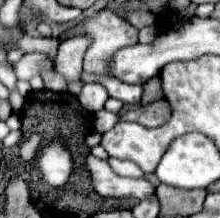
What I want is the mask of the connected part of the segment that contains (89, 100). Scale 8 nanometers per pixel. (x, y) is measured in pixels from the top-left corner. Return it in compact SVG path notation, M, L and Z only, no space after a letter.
M85 83L81 93L79 93L79 103L83 105L83 109L87 111L99 111L103 109L105 101L107 101L107 89L103 85L97 83Z

